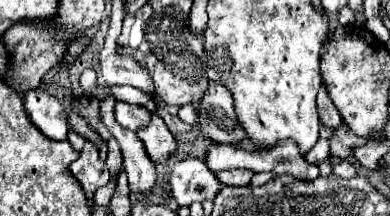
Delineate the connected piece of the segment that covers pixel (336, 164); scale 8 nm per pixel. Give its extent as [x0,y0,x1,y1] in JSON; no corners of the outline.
[331,158,357,178]

